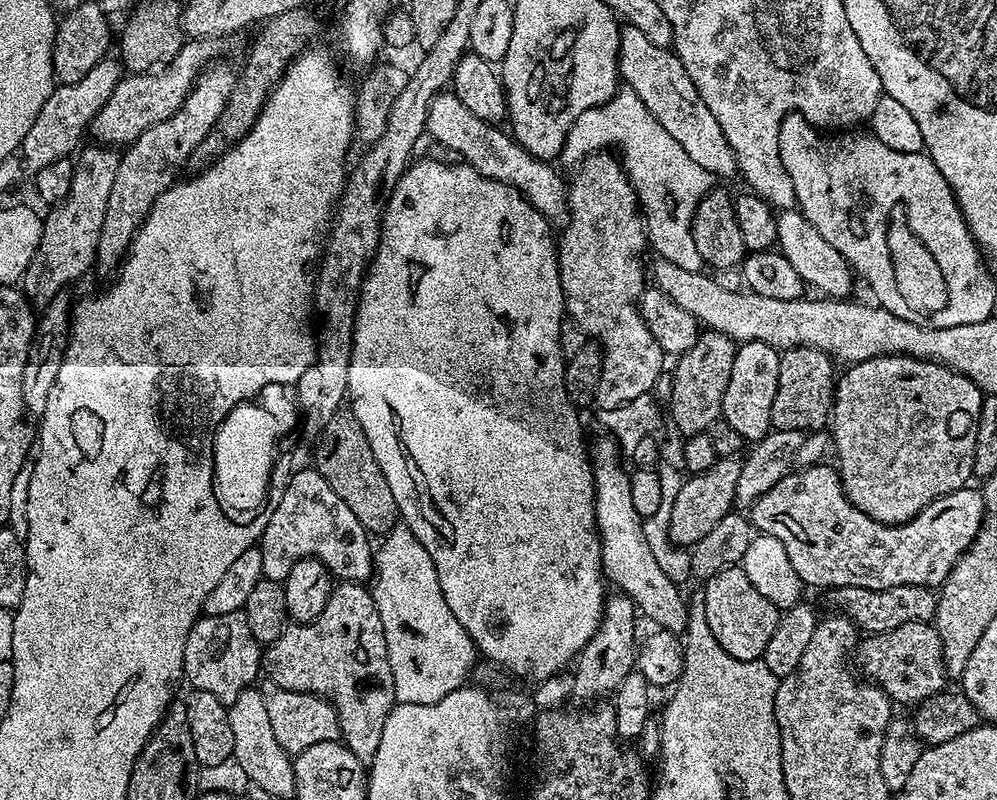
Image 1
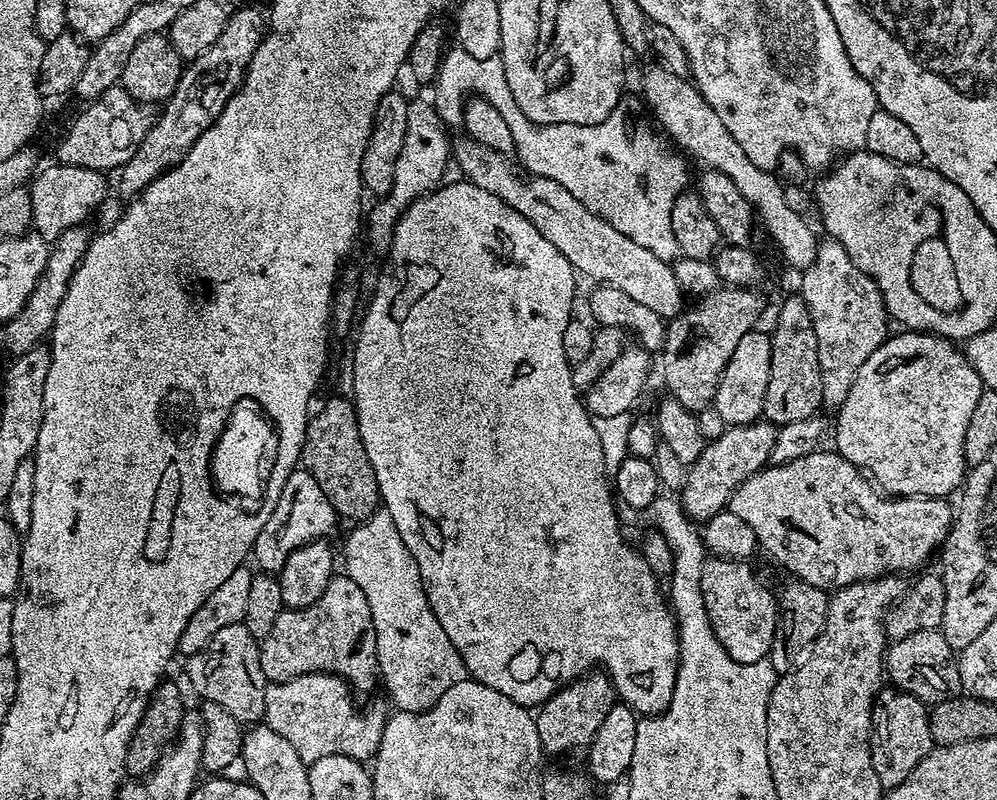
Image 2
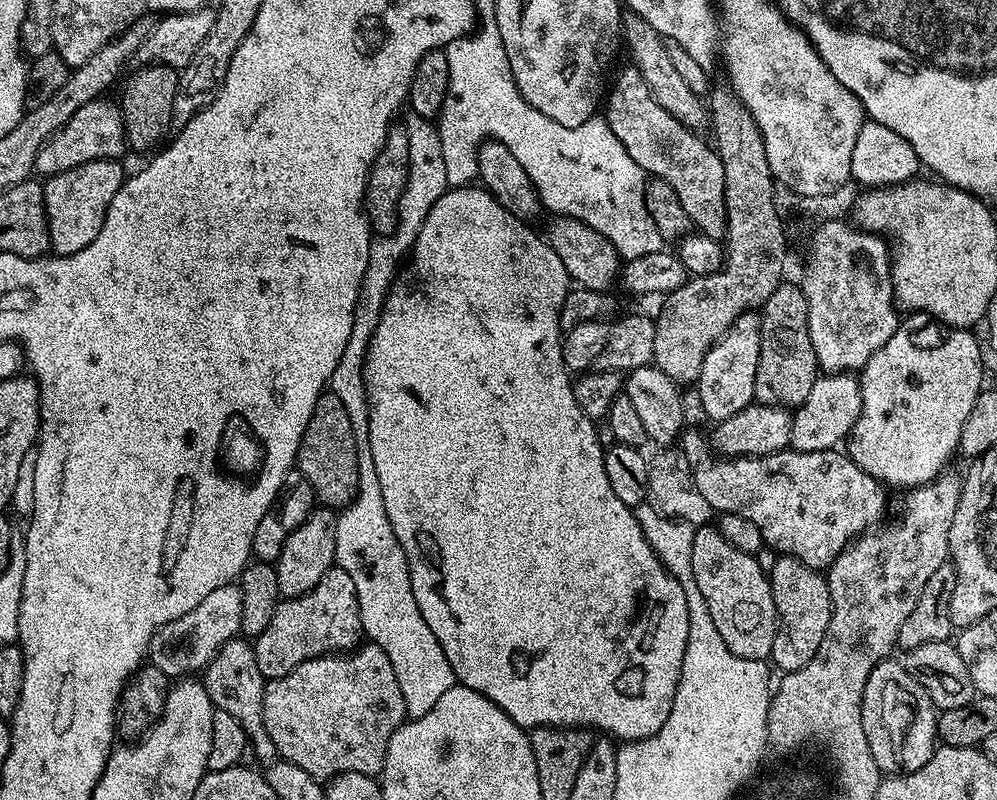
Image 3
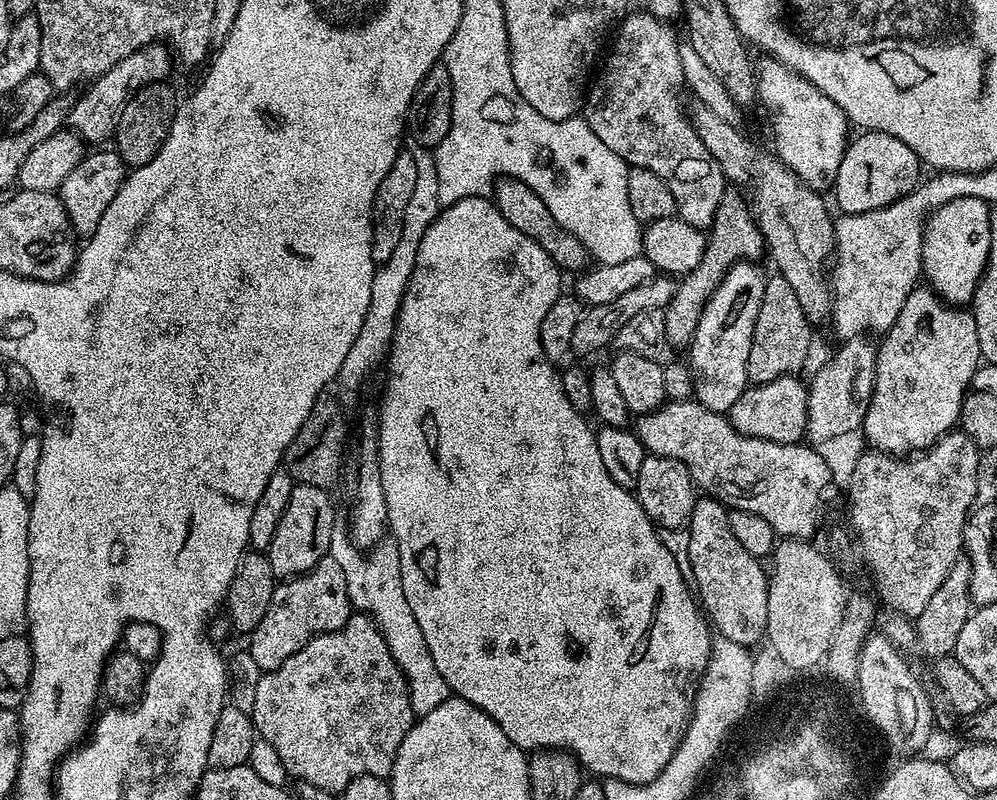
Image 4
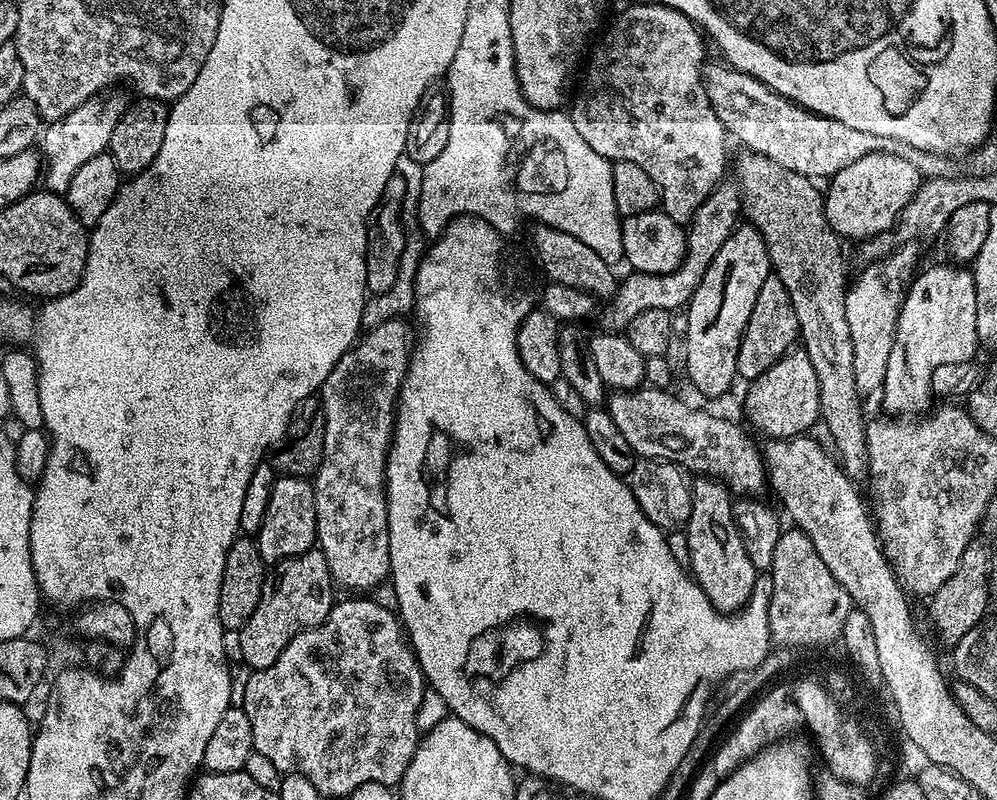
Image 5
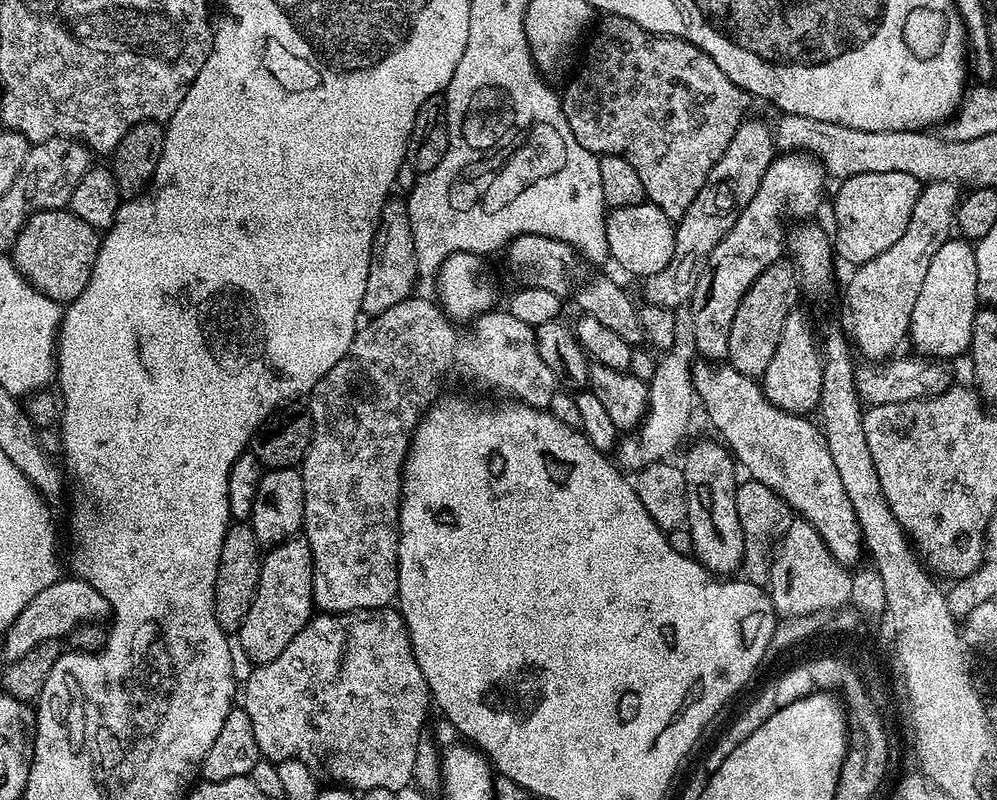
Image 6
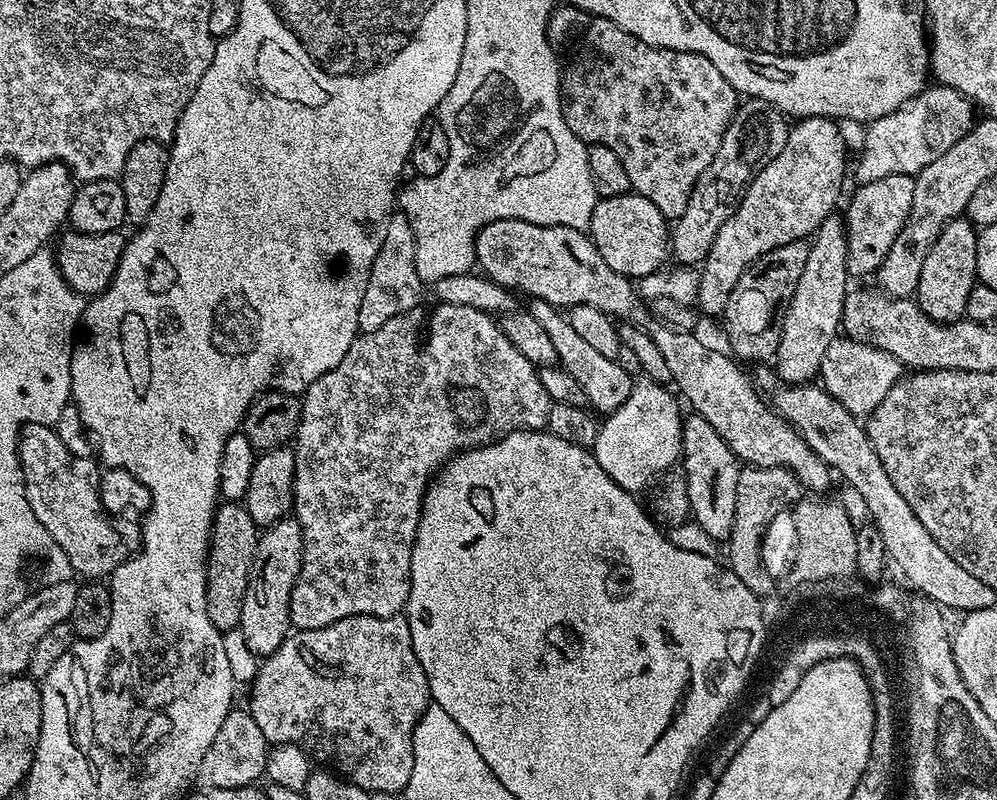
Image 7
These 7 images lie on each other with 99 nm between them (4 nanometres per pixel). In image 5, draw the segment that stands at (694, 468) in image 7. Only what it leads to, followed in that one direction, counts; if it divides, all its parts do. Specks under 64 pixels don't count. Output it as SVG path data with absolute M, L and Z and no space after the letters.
M696 478L692 481L692 505L686 525L690 562L687 567L696 585L710 598L719 612L739 612L752 597L758 569L746 554L732 513L733 497L728 485L715 478Z

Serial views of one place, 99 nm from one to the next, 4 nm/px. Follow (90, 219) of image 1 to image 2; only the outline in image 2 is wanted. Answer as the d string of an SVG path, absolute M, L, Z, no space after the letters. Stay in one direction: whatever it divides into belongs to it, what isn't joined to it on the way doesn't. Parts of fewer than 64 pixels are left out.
M84 226L71 227L53 241L48 253L47 266L37 280L36 287L31 291L30 298L27 299L22 310L17 312L14 319L5 321L4 346L11 353L11 357L21 356L35 348L51 333L53 323L57 318L58 306L61 305L72 276L91 244L92 236L86 229L87 227Z

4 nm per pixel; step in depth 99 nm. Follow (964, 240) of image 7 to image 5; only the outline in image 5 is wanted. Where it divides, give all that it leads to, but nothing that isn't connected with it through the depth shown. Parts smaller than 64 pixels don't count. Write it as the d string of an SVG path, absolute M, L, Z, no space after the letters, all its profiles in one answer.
M952 262L947 263L936 264L933 268L926 269L924 273L921 271L907 285L904 293L904 301L896 323L896 347L890 350L890 360L886 362L886 378L882 389L883 411L897 418L903 417L905 414L927 413L934 400L932 394L934 370L946 362L969 363L973 359L972 355L976 352L976 344L981 343L976 329L976 315L978 314L976 277L969 269L968 272L964 269L967 267L957 266Z

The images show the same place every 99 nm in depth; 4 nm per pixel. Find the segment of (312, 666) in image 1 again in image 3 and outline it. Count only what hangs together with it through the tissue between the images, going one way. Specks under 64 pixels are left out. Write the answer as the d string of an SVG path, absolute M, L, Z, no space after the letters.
M334 566L330 570L326 570L326 574L322 574L322 582L318 582L318 586L314 586L314 590L310 590L304 596L281 599L280 603L276 605L274 614L270 618L270 626L266 626L266 630L262 630L262 634L255 637L254 640L258 670L262 670L265 681L277 680L290 670L294 670L304 660L315 656L336 654L341 650L351 650L357 647L361 643L363 630L354 581L350 579L350 574L346 574L346 570Z

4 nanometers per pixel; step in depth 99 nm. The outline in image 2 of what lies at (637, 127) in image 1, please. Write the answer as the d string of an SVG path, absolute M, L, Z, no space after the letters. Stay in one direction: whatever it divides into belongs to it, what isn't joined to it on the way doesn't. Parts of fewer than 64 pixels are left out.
M458 46L443 53L440 61L440 73L434 81L434 103L436 112L445 125L459 125L464 118L465 99L473 94L483 96L502 114L506 126L510 126L510 134L514 138L515 159L529 168L532 176L548 178L550 182L556 182L574 196L590 211L601 216L618 234L626 234L630 242L636 242L650 254L658 254L658 258L672 262L680 256L680 247L674 238L672 230L672 207L678 197L685 191L684 183L688 180L688 174L680 161L675 160L650 133L644 132L640 140L632 133L632 124L623 110L610 113L602 122L597 124L535 124L522 114L518 102L514 102L514 94L510 94L510 86L504 77L504 63L499 55L488 56L485 60L474 58L466 54Z

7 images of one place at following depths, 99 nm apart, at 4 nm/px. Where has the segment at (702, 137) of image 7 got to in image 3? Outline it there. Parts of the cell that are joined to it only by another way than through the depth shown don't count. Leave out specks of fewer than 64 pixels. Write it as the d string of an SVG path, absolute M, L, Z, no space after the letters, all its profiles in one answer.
M628 66L610 92L611 88L606 96L606 119L610 130L614 130L614 138L626 146L626 154L645 174L674 186L674 194L678 194L678 202L682 202L682 210L691 218L695 231L723 241L728 211L724 208L724 167L719 152L654 102L650 86L646 86L636 67Z

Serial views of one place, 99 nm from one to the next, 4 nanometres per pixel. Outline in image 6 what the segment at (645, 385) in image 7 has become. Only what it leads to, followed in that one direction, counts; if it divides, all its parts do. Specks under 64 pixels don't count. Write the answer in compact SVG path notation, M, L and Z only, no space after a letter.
M681 306L673 309L675 314L674 326L674 343L672 347L665 349L665 352L657 361L654 378L649 380L648 390L648 410L643 420L637 427L636 437L630 434L626 440L621 439L616 448L617 463L626 470L632 469L632 472L638 472L641 468L645 468L656 462L667 461L671 459L672 454L685 443L685 436L688 432L690 422L692 420L692 412L696 407L697 395L693 386L692 365L696 362L697 350L696 339L694 338L694 316L690 306Z

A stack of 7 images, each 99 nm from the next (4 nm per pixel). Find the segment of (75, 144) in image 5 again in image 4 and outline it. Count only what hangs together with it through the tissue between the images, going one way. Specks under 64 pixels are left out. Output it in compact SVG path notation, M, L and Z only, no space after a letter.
M164 42L148 44L142 50L122 58L114 66L110 66L110 70L106 70L101 76L91 81L81 91L85 92L80 97L78 95L75 97L68 115L67 127L92 146L103 145L100 144L103 140L111 141L116 134L120 112L131 96L145 88L147 84L167 81L169 79L167 76L172 72L172 60L174 64L173 53L169 45Z

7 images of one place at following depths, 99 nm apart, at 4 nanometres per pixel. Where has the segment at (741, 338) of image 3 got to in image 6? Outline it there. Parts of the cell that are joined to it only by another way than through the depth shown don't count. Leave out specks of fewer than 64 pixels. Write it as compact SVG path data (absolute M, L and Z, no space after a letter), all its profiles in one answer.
M807 152L777 155L766 174L762 174L762 182L754 198L750 198L745 208L740 209L738 222L734 222L726 238L714 246L690 301L696 350L705 361L720 362L727 357L730 326L734 323L734 314L738 314L738 306L746 290L750 290L754 278L758 278L766 266L785 255L784 215L812 218L824 200L824 180L826 173L817 157Z

